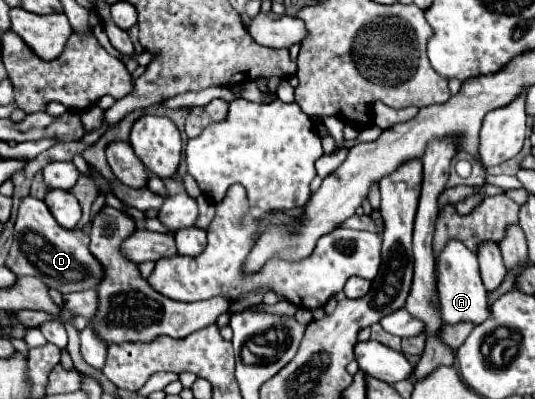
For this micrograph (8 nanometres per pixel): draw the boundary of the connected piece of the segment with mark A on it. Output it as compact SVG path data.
M449 241L447 247L439 255L437 263L437 291L439 291L439 311L441 321L445 325L455 323L473 323L481 325L491 317L489 301L487 301L487 289L483 287L481 275L479 275L479 263L477 255L473 255L467 247L463 247L461 241Z

